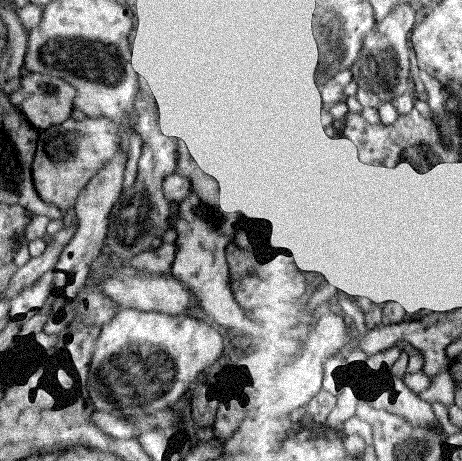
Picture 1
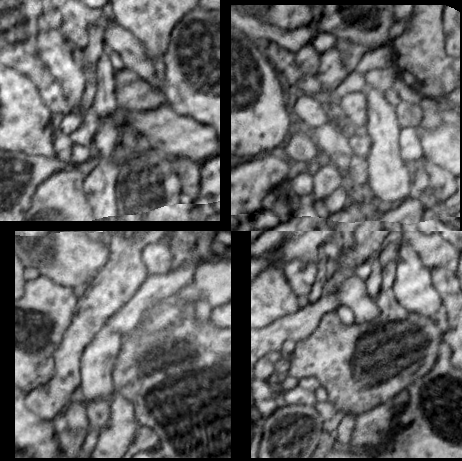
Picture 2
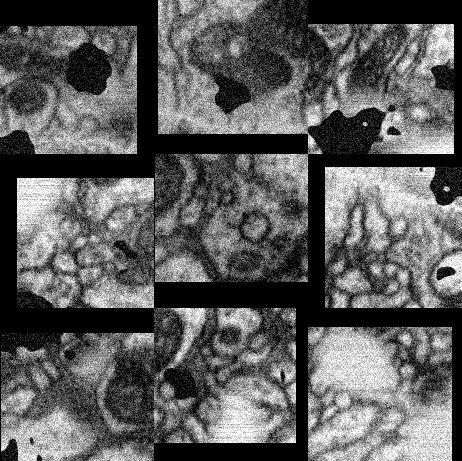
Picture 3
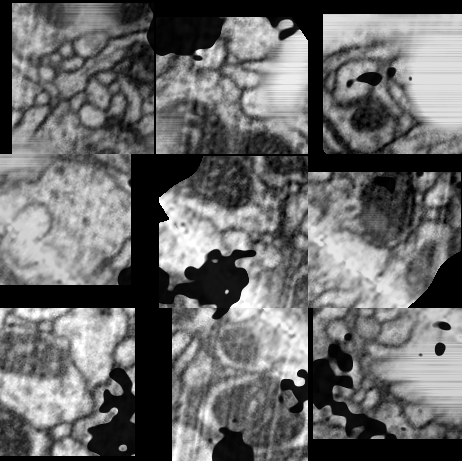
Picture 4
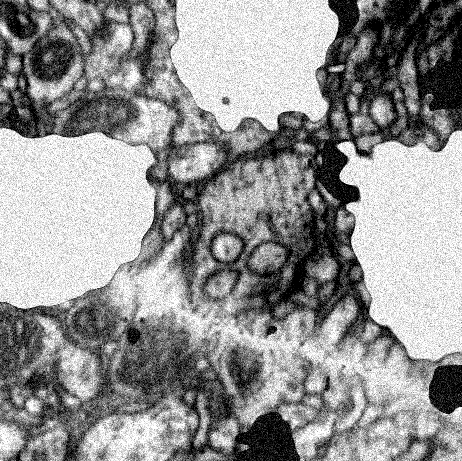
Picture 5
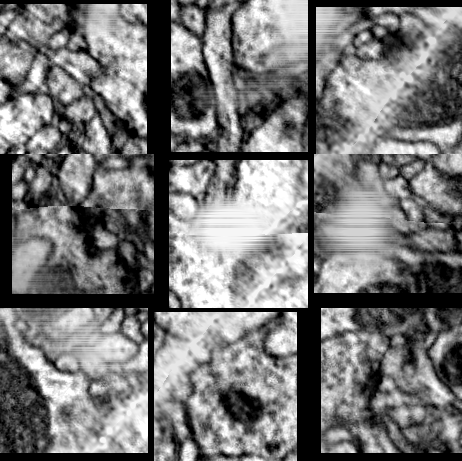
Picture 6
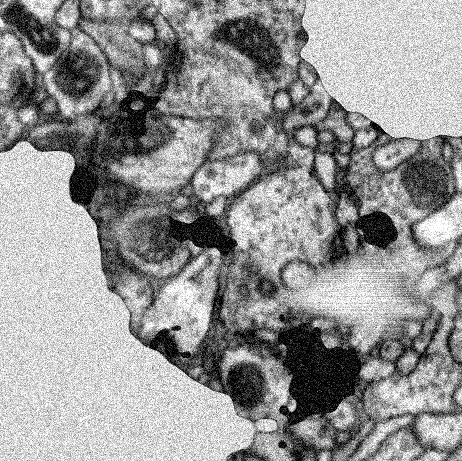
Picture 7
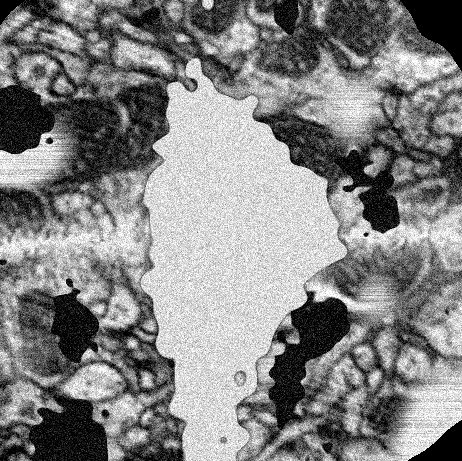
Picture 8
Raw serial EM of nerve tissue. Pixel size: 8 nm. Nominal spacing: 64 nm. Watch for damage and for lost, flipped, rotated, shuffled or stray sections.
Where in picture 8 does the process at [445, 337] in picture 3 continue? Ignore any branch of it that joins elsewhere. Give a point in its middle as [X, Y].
[135, 436]

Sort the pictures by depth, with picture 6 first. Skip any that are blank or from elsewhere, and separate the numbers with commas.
6, 7, 5, 4, 3, 8, 2, 1

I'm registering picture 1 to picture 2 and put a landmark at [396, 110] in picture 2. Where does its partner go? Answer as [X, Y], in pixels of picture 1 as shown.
[307, 397]

